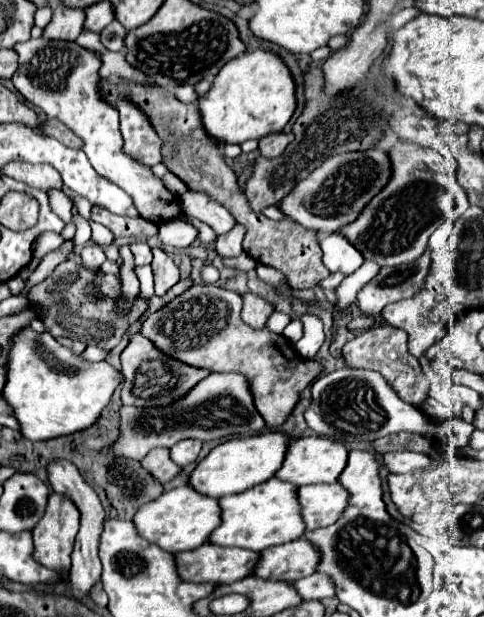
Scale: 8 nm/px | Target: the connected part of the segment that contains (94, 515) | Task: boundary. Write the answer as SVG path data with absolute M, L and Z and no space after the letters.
M53 461L49 467L49 483L53 487L55 493L67 495L79 509L81 513L81 529L77 533L77 541L75 541L75 549L73 549L73 565L71 565L71 575L69 575L69 585L73 589L75 595L87 595L91 591L91 587L101 579L101 559L99 559L99 539L101 539L101 531L103 531L103 521L105 521L105 509L101 507L101 501L97 499L97 493L93 491L93 487L89 487L77 467L69 461Z

